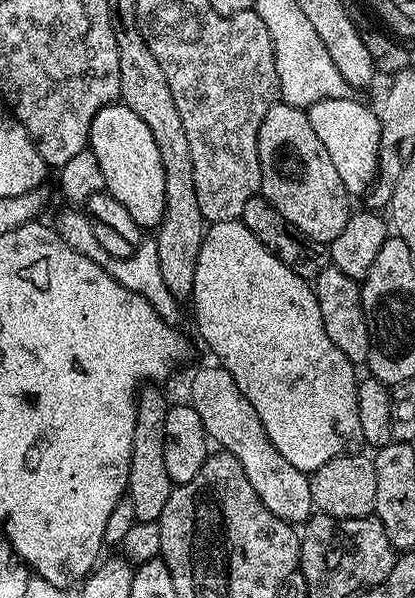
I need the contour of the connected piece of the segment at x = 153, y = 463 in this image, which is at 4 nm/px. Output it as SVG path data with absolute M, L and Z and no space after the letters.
M143 386L137 393L135 402L135 425L133 426L133 450L131 465L127 475L126 495L133 502L133 514L141 523L158 521L165 502L169 502L172 490L169 470L165 470L165 414L169 400L163 397L159 386Z

